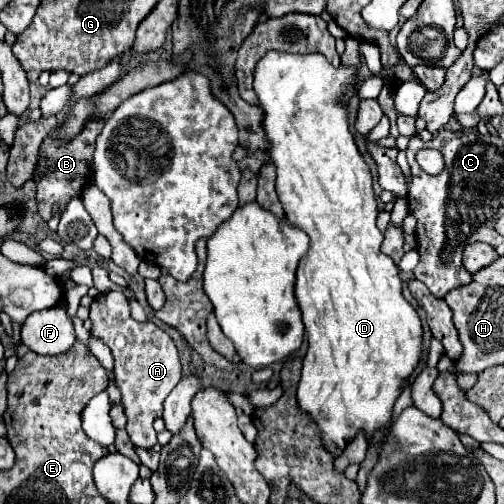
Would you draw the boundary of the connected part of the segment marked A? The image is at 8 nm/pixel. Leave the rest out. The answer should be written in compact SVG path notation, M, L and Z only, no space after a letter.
M122 292L98 294L90 306L92 334L100 338L112 352L116 386L122 390L122 406L126 412L126 432L136 446L152 448L156 430L152 422L162 416L162 402L182 378L178 350L172 338L154 322L136 322L130 316L130 306Z

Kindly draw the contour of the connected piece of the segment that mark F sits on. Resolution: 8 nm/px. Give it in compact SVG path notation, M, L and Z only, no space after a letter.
M64 308L32 312L22 324L22 342L36 354L58 356L74 344L74 328Z

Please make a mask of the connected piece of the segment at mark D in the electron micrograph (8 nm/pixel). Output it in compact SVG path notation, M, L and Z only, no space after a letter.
M278 50L268 52L256 64L256 70L254 70L254 90L256 90L258 98L260 98L260 108L264 110L264 130L266 130L268 140L270 140L270 158L274 160L276 174L278 174L278 178L276 178L276 192L278 192L278 198L280 198L280 202L284 206L286 220L292 226L296 226L300 230L306 230L306 234L310 238L308 256L302 258L300 264L298 264L296 290L294 290L298 308L302 312L302 322L304 322L304 328L306 328L306 338L308 338L308 352L306 352L306 358L304 358L302 380L300 380L300 386L298 386L298 406L302 408L302 412L312 416L314 424L320 430L320 438L322 438L324 446L328 448L328 452L334 458L344 454L346 446L356 438L358 432L364 432L368 442L374 442L374 432L378 432L378 430L382 430L384 436L388 434L390 422L392 422L394 402L400 396L402 384L410 378L410 374L418 366L418 362L422 358L422 350L424 350L420 316L410 306L410 302L402 296L402 284L400 284L400 278L398 278L400 270L398 270L398 266L394 264L394 260L390 256L380 252L380 244L382 244L384 236L382 236L382 232L376 226L378 200L376 200L374 190L372 190L372 174L370 174L366 162L362 160L362 156L360 156L360 152L358 152L358 148L354 144L352 132L348 128L348 108L338 104L338 100L342 100L342 86L350 84L352 78L354 78L354 68L346 68L346 66L334 68L322 54L288 54L288 52L278 52Z

